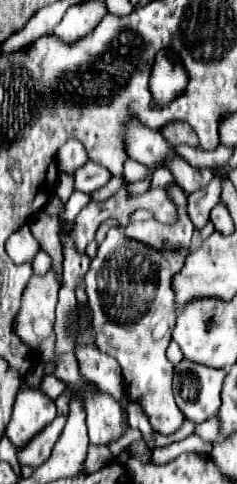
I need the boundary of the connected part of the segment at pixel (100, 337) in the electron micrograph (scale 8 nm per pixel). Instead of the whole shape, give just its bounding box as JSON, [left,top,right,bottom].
[85,227,189,435]

